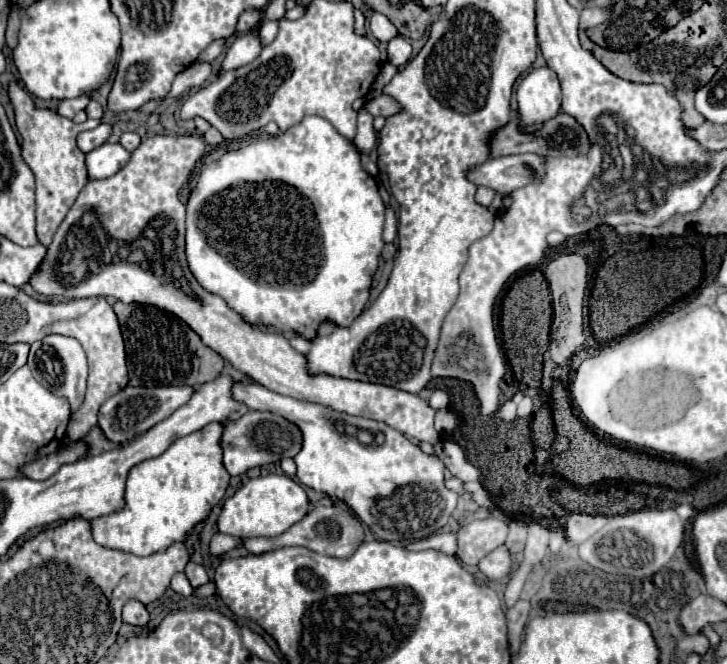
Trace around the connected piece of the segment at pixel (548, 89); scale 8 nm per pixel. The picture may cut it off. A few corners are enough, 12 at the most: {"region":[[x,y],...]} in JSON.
{"region":[[550,67],[530,69],[516,89],[520,123],[536,131],[560,111]]}

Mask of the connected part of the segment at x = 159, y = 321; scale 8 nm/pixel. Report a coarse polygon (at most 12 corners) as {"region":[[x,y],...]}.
{"region":[[116,303],[130,387],[200,387],[224,359],[176,315]]}

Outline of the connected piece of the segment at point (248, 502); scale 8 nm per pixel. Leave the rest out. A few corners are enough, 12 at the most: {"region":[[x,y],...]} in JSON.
{"region":[[288,475],[250,479],[224,501],[220,533],[278,537],[308,511]]}

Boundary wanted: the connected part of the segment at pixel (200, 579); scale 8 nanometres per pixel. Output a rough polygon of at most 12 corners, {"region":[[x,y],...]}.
{"region":[[188,561],[184,573],[192,587],[208,583],[204,567]]}

